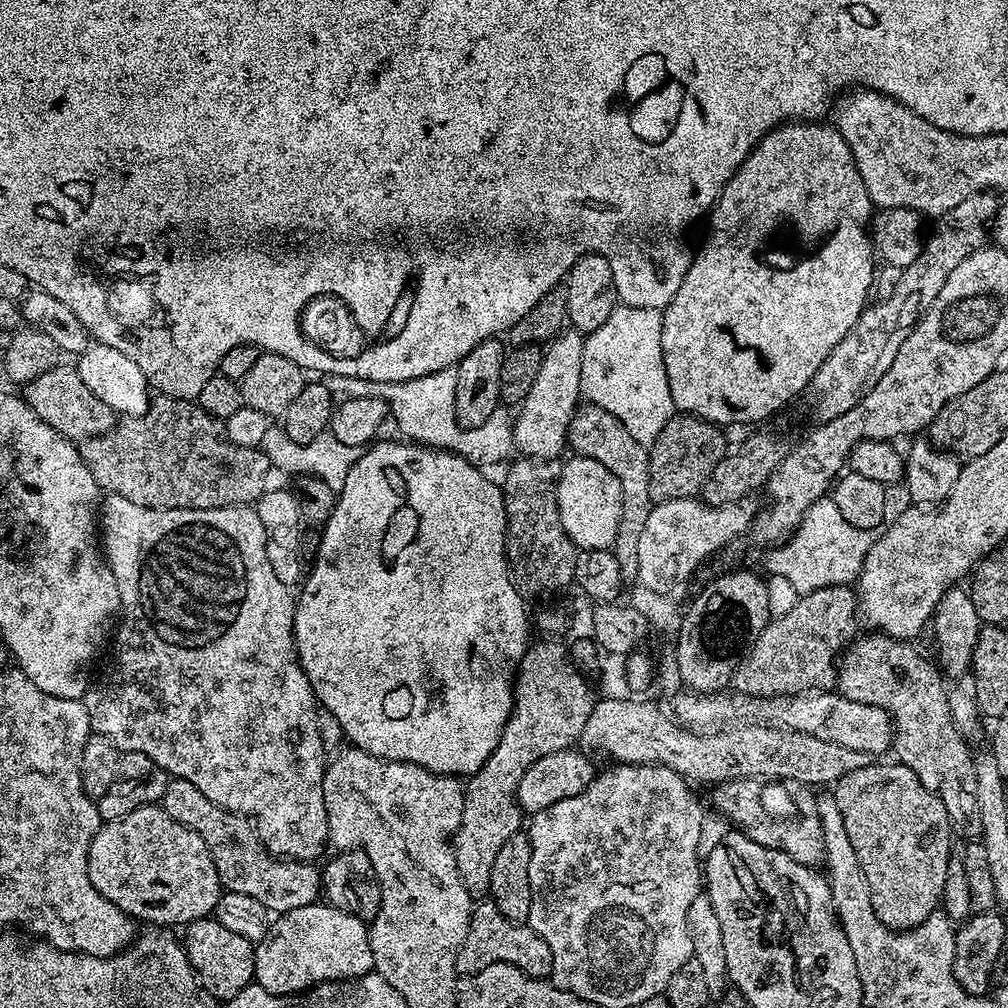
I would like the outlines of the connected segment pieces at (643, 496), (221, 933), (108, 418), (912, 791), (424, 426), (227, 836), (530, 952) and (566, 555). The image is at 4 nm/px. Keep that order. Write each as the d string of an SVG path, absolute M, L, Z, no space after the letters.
M584 402L577 407L572 414L572 420L568 423L569 449L578 456L594 458L618 478L622 485L622 516L618 522L618 534L614 545L614 555L621 562L632 562L636 559L638 548L638 534L642 534L642 526L654 507L650 494L647 493L648 474L648 448L643 444L634 442L624 426L612 414Z
M215 918L190 922L183 932L184 953L188 955L190 966L196 972L196 982L213 1000L223 1002L234 998L234 994L253 983L253 941L242 938L242 934L234 934L234 930L226 930L226 926L222 926L222 922Z
M57 366L46 370L46 374L38 374L23 389L28 404L32 407L31 415L37 420L46 422L46 426L53 428L58 434L62 434L67 440L83 442L106 434L116 423L117 413L102 402L102 398L94 398L90 390L86 390L86 384L77 374L75 367Z
M884 762L867 764L850 774L846 774L841 780L837 780L834 785L834 795L845 826L845 832L849 838L849 844L853 847L853 854L860 864L860 874L864 877L864 886L868 889L868 898L872 903L872 910L876 918L881 920L887 928L907 930L917 928L930 913L937 911L941 907L946 878L950 875L948 863L952 860L952 836L954 837L954 829L952 827L952 820L946 814L946 806L942 806L940 799L934 794L930 794L930 790L926 790L926 786L922 786L922 782L918 782L918 776L914 774L914 770L910 770L899 762L891 762L892 764L880 763Z
M455 367L434 370L434 374L426 374L422 378L410 378L402 382L393 384L381 384L372 386L369 392L365 393L365 398L378 398L383 400L387 411L396 419L396 428L401 432L399 435L405 441L419 444L425 448L434 448L441 452L452 452L455 456L460 456L464 460L477 466L489 466L494 463L502 463L509 459L508 455L513 455L514 445L512 442L513 421L504 410L497 410L482 422L482 426L477 428L462 428L456 423L456 416L452 410L452 385L456 382Z
M229 812L227 816L216 816L216 820L232 820L232 828L224 828L224 832L220 832L220 824L212 824L212 828L216 828L216 832L212 832L212 836L204 836L202 842L206 843L206 850L210 850L214 866L220 864L218 870L218 878L220 886L224 892L233 892L234 894L247 894L250 898L262 902L264 912L270 914L279 914L300 906L310 906L317 903L322 896L322 872L319 867L315 868L315 863L301 862L296 858L273 858L269 853L265 852L264 845L256 838L256 829L243 816L236 815L235 812Z
M490 898L481 899L473 907L464 947L456 959L457 969L460 970L464 970L464 967L475 970L486 964L509 964L534 980L543 980L552 975L550 946L546 946L546 942L542 942L539 934L528 927L527 923L515 924L507 920Z
M520 458L509 467L502 485L504 494L504 559L508 561L508 581L526 602L544 600L573 583L577 549L560 525L556 510L556 479L560 464L555 459Z

